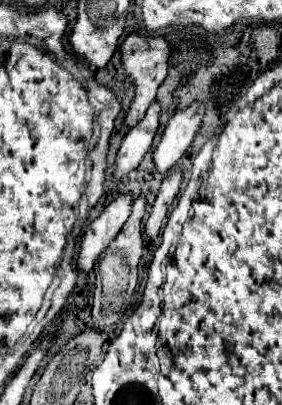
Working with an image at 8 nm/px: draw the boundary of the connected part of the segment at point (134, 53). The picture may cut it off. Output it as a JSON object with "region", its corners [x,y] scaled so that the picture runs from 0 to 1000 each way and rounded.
{"region":[[[454,86],[433,111],[426,111],[426,136],[433,136],[433,165],[447,175],[454,190],[475,195],[482,210],[482,230],[475,230],[475,249],[461,259],[461,269],[447,274],[440,304],[447,314],[475,314],[518,279],[518,269],[532,264],[532,254],[553,244],[553,220],[574,210],[574,200],[596,185],[596,136],[603,136],[603,116],[589,106],[589,96],[574,91],[489,91],[489,86]]]}

